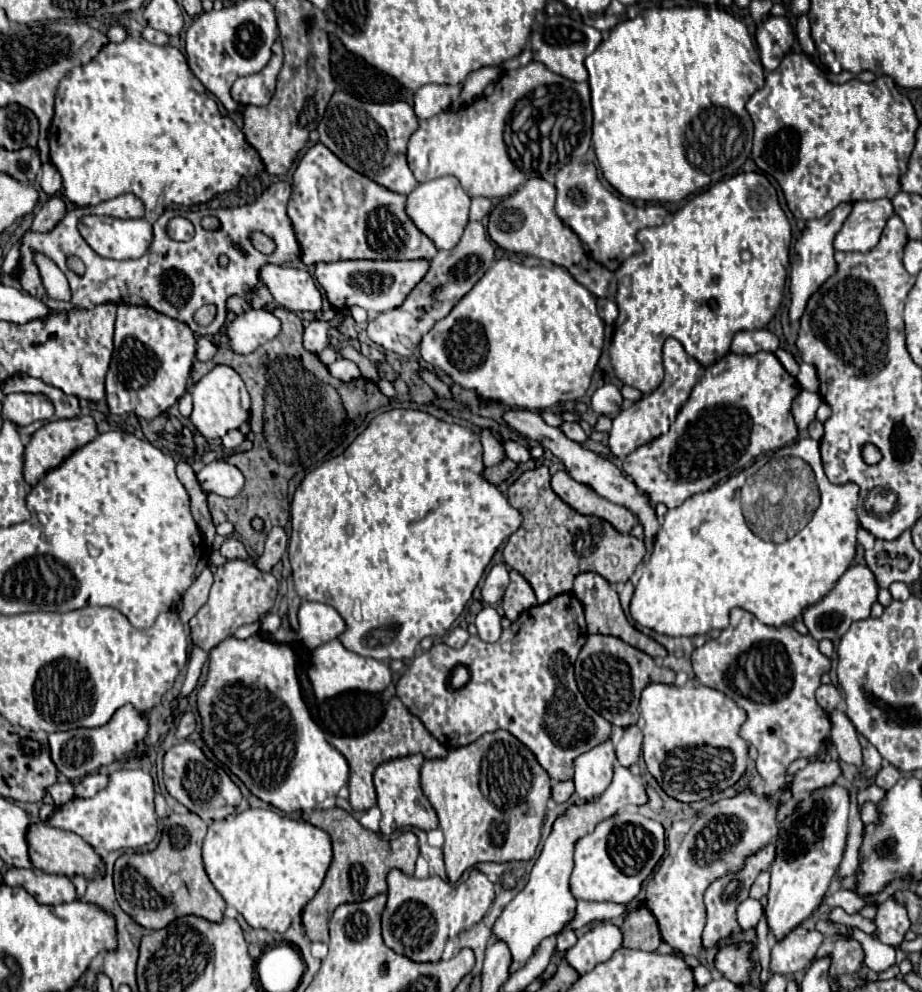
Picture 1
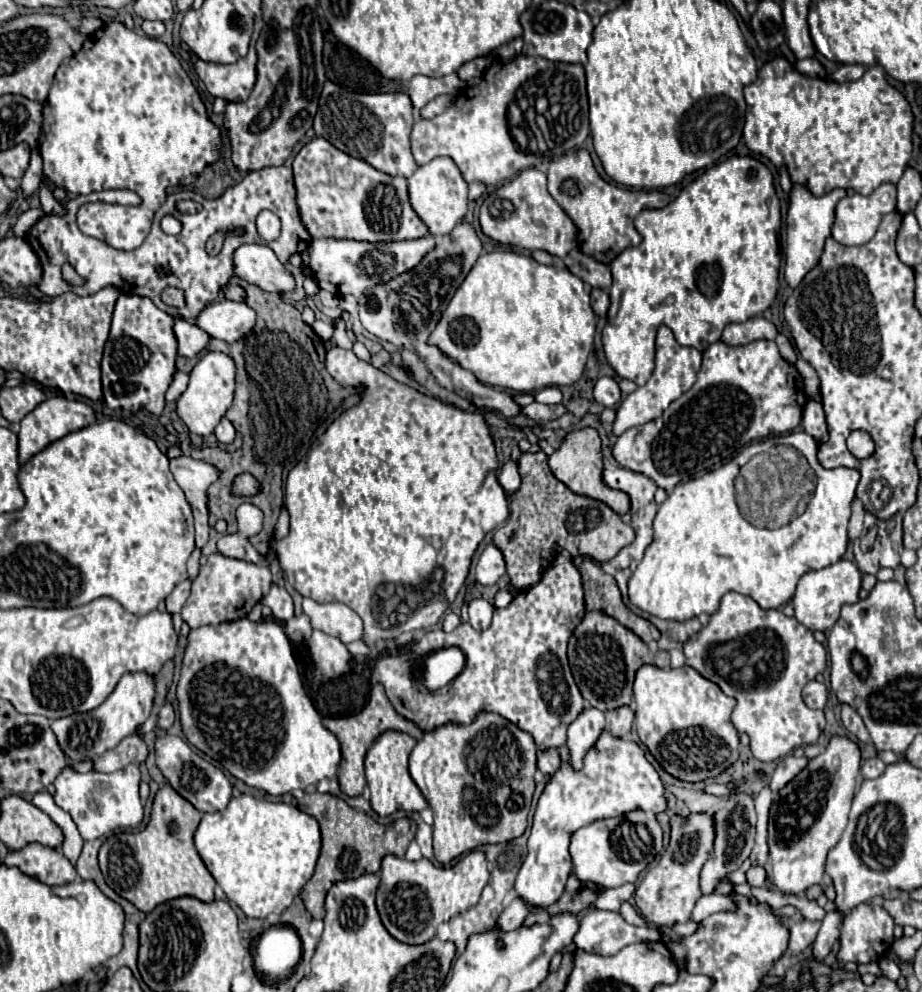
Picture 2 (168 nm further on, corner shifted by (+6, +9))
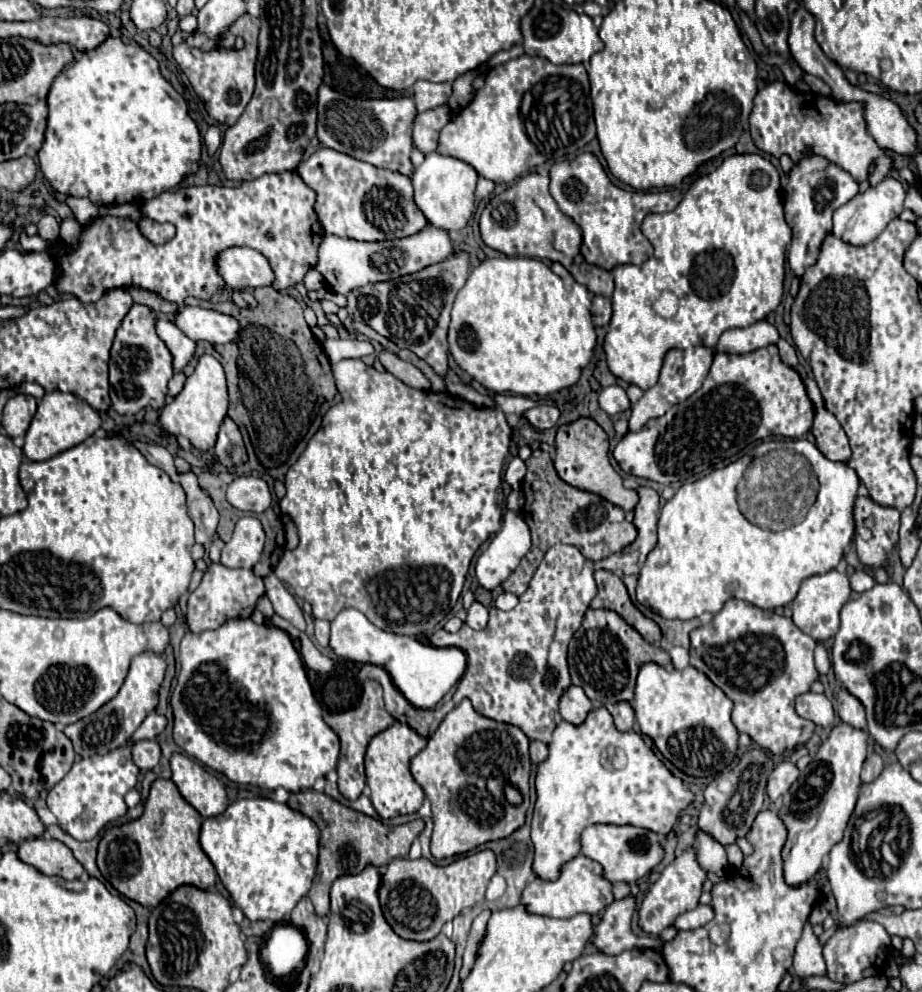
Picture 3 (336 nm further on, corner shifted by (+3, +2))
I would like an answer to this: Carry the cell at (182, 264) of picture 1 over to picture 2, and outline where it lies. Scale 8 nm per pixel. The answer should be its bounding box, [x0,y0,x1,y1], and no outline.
[25,166,309,322]

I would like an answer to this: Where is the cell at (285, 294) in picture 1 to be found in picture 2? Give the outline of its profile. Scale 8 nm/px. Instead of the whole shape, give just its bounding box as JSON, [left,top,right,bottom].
[235,244,295,292]

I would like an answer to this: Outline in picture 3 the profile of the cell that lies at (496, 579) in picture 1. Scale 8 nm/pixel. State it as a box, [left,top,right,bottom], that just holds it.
[476,511,530,589]

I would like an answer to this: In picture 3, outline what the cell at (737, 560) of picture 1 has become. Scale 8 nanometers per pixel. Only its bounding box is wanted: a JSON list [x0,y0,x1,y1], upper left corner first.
[636,439,860,619]

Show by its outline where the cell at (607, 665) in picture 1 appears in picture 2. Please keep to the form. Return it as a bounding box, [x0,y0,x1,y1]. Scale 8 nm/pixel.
[569,612,669,712]

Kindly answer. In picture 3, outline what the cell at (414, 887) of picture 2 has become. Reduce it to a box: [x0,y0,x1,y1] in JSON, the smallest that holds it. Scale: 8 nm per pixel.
[380,849,496,941]

